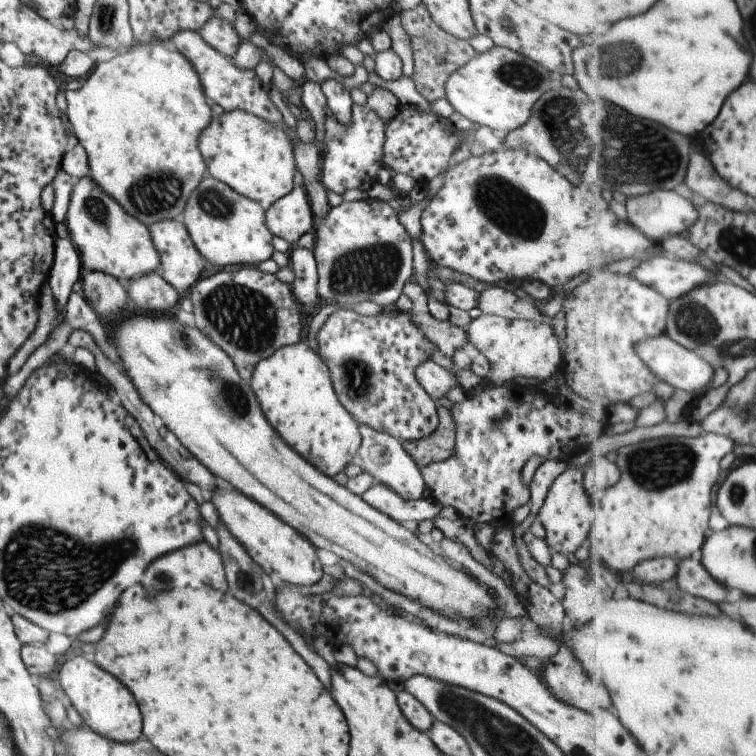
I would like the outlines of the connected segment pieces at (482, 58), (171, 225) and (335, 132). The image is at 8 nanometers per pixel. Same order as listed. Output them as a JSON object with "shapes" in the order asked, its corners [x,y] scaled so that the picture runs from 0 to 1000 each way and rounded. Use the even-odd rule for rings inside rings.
{"shapes":[[[[655,61],[644,69],[631,69],[591,102],[587,130],[599,146],[623,161],[669,177],[700,156],[708,134],[734,111],[726,101],[728,95],[709,82]]],[[[212,291],[196,299],[209,339],[213,365],[234,386],[247,384],[261,370],[271,343],[253,320],[247,303],[235,291]]],[[[483,135],[466,138],[463,160],[451,164],[440,149],[433,149],[427,142],[427,189],[430,206],[425,217],[425,241],[431,251],[454,257],[459,250],[488,249],[497,241],[497,228],[507,220],[504,212],[505,193],[509,188],[509,160]]]]}

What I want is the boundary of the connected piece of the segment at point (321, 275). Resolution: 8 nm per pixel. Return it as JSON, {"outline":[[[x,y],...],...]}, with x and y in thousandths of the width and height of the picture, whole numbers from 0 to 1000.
{"outline":[[[451,266],[434,276],[425,292],[415,292],[414,327],[418,347],[421,392],[433,401],[464,402],[489,397],[509,406],[526,396],[533,377],[546,370],[544,354],[544,316],[540,306],[528,294],[524,280],[508,266]]]}

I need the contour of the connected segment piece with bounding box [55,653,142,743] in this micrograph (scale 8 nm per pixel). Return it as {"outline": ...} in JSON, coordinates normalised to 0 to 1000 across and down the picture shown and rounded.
{"outline":[[[102,864],[98,870],[83,874],[74,892],[75,898],[73,901],[87,918],[93,931],[97,933],[99,942],[104,944],[115,964],[120,964],[126,971],[156,983],[175,983],[188,974],[188,950],[179,925],[151,894],[127,880],[120,869],[112,869]]]}

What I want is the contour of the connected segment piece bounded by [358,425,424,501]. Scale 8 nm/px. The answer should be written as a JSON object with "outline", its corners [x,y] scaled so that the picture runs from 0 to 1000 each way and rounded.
{"outline":[[[474,562],[476,569],[476,591],[474,599],[478,606],[480,626],[485,626],[495,639],[516,646],[533,661],[548,663],[560,653],[560,636],[556,620],[546,607],[536,598],[532,586],[512,573],[500,573],[480,562]]]}

